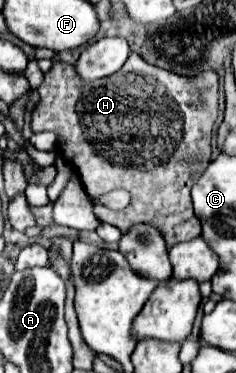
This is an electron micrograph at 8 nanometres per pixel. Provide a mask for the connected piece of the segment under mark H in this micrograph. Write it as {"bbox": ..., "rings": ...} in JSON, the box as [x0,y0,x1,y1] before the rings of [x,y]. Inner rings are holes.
{"bbox":[31,54,219,248],"rings":[[[131,54],[119,72],[103,80],[85,82],[79,80],[79,74],[71,64],[55,62],[53,68],[45,74],[45,80],[39,86],[39,94],[41,102],[31,118],[33,132],[51,130],[59,136],[57,152],[73,168],[77,168],[77,174],[87,192],[91,196],[107,194],[115,188],[133,192],[133,204],[129,204],[125,210],[95,206],[95,216],[101,222],[117,226],[121,234],[139,222],[151,224],[163,232],[167,248],[193,240],[201,234],[201,224],[193,214],[191,188],[211,162],[211,128],[217,118],[219,98],[219,76],[215,70],[201,72],[199,76],[187,80],[187,76],[155,68],[153,64],[147,64],[143,58],[139,58],[139,54]]]}

